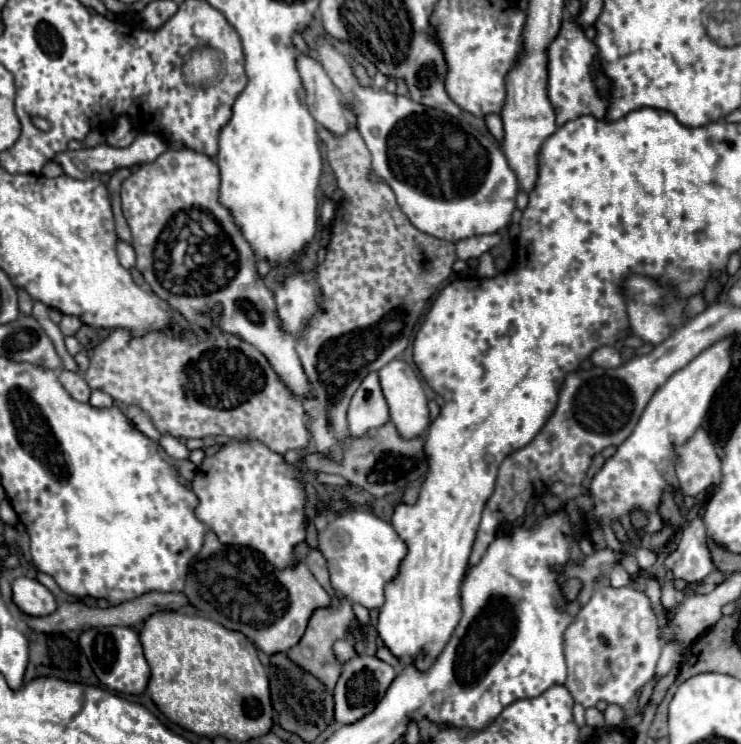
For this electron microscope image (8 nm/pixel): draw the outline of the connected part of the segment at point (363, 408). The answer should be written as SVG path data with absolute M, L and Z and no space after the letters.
M371 372L353 394L347 412L347 422L349 422L349 432L357 438L389 422L389 408L381 392L377 372Z

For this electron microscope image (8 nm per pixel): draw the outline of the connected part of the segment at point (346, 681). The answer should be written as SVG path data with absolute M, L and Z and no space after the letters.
M359 654L359 656L351 658L349 662L345 662L341 678L335 686L335 720L341 724L351 724L351 722L363 718L367 712L371 712L377 706L377 702L383 698L385 690L389 688L389 684L393 682L395 676L397 676L395 668L389 666L387 662L379 660L377 656Z

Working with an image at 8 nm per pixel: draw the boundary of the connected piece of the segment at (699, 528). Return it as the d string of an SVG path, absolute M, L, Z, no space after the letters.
M697 516L683 528L681 542L677 550L667 556L665 568L673 570L675 578L683 578L685 582L699 582L715 568L701 516Z

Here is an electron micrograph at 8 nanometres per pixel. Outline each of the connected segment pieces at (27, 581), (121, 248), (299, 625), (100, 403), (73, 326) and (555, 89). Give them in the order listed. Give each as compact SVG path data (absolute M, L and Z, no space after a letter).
M25 576L13 580L13 602L29 616L47 616L57 610L55 596L37 580Z
M117 240L117 256L119 256L119 262L125 268L133 268L135 266L135 250L133 250L131 242Z
M215 532L205 534L203 548L191 560L183 594L197 614L207 616L229 630L243 632L269 656L293 648L301 640L309 616L317 608L325 608L331 600L305 562L277 570L253 548L221 544Z
M95 390L95 392L91 394L89 404L95 406L95 408L111 408L115 402L113 402L113 398L111 398L109 394L105 394L105 392L101 392L101 390Z
M63 316L63 320L59 322L59 328L65 336L73 336L81 328L81 320L77 320L77 316Z
M565 20L559 36L551 42L549 50L549 100L557 114L557 126L575 120L577 116L593 116L601 120L607 110L607 98L601 92L609 90L609 82L605 76L593 76L591 64L597 48L591 40L585 38L585 32L573 20Z

